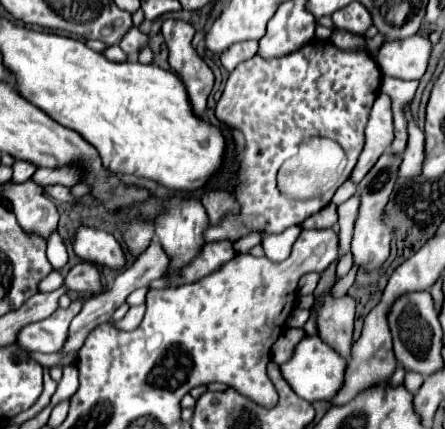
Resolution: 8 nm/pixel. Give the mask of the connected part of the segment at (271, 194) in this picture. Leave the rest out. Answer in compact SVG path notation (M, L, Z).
M320 38L310 40L306 46L282 58L254 56L238 64L232 70L214 112L220 122L230 126L236 144L234 150L236 184L232 196L240 204L240 212L226 214L218 224L208 224L208 230L204 232L204 244L220 242L220 240L236 242L250 232L262 232L262 234L284 232L286 228L302 224L306 218L328 206L334 190L326 192L326 200L294 200L280 194L280 190L276 188L276 174L282 162L288 158L288 154L294 154L298 150L298 144L312 136L324 136L336 140L344 148L350 166L354 166L364 146L364 126L368 122L368 110L372 108L372 102L380 92L380 82L382 82L382 72L376 60L374 58L370 60L370 54L366 50L340 50L330 40L320 40Z

